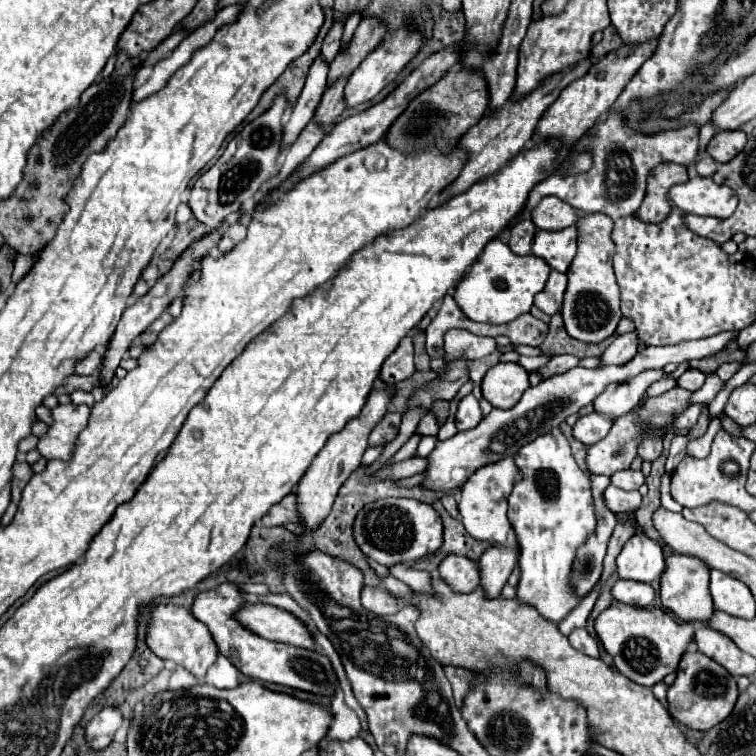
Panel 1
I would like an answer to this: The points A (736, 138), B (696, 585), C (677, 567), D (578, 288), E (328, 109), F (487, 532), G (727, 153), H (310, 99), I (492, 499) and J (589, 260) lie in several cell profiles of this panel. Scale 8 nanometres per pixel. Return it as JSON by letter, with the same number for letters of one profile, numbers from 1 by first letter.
{"A":1,"B":2,"C":2,"D":3,"E":4,"F":5,"G":1,"H":6,"I":5,"J":3}

